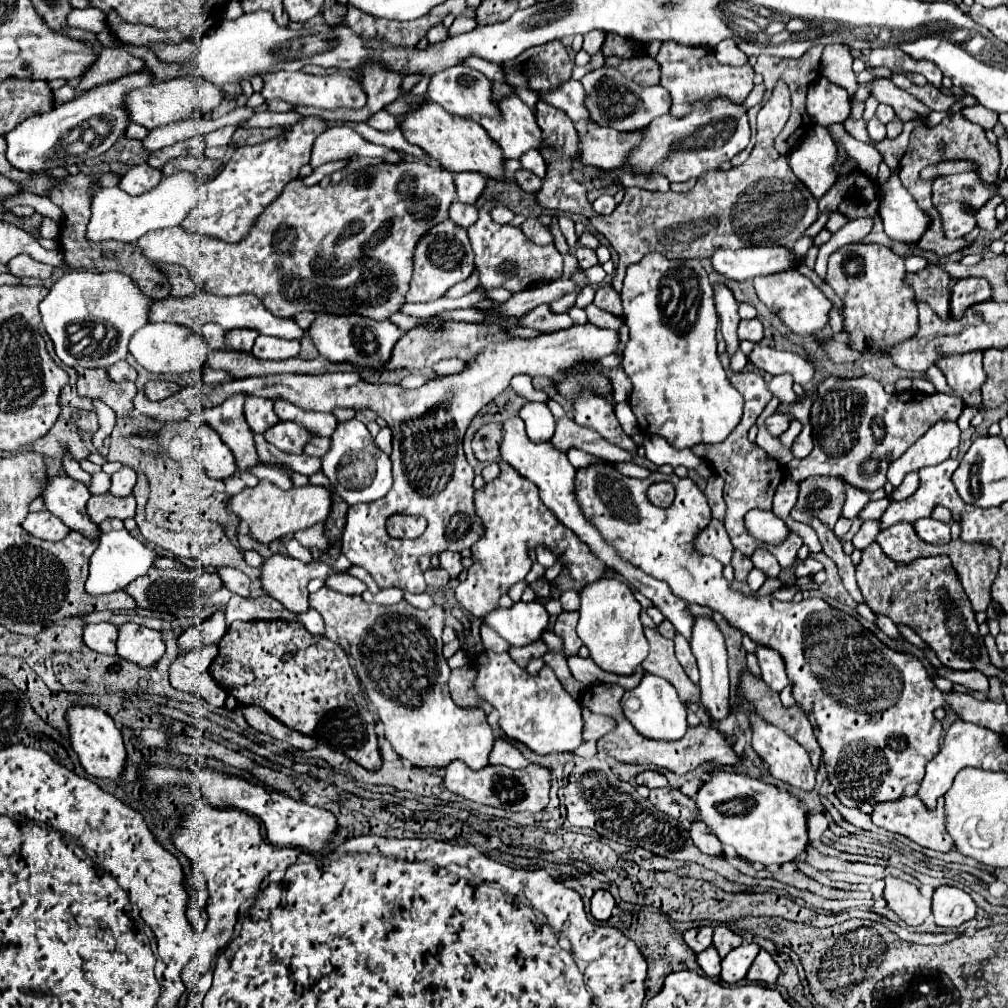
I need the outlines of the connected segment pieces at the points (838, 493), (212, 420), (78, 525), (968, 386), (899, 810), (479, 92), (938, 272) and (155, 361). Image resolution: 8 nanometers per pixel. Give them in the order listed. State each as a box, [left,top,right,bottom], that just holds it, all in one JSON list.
[[796,477,844,529],[200,395,254,441],[42,477,100,537],[936,351,986,393],[872,795,954,851],[428,65,502,121],[906,265,950,319],[130,323,210,373]]

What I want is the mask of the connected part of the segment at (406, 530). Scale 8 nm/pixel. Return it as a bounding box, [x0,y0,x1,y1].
[386,515,426,537]

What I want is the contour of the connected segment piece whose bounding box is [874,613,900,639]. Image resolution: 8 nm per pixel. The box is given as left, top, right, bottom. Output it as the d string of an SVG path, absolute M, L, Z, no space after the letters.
M874 613L874 615L876 615L878 627L880 627L888 637L894 637L894 639L900 637L900 633L896 631L896 625L894 625L894 621L892 621L890 617L886 617L886 615L882 615L882 613Z

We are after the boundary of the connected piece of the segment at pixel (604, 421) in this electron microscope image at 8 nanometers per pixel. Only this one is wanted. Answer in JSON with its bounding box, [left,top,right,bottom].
[574,391,636,455]

